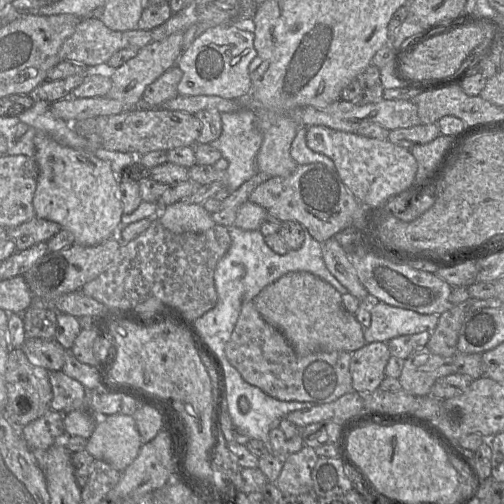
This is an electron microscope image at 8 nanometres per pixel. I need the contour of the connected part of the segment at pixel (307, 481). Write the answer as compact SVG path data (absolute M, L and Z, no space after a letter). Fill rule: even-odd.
M304 445L300 451L284 459L283 468L276 480L276 486L283 496L312 493L311 473L318 458L314 448Z

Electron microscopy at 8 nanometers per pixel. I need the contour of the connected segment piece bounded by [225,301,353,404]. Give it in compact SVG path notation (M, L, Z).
M253 301L243 303L237 323L225 346L225 354L229 363L247 383L277 400L325 404L353 391L349 369L350 352L298 355L285 336L262 318Z

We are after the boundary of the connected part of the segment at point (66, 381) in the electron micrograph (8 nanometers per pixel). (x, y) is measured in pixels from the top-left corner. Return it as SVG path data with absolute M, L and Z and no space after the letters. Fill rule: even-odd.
M50 371L49 383L52 390L51 410L67 414L87 409L88 391L80 382L62 371Z

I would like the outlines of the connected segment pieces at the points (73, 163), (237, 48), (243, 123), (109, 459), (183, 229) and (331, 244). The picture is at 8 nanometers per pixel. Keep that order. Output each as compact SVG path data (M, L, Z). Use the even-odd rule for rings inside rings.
M37 134L34 138L36 146L35 161L39 168L33 206L37 217L58 223L61 228L70 231L74 242L84 246L94 246L116 236L120 230L123 211L119 199L118 177L111 169L111 165L92 152L77 150L62 146L46 135Z
M235 25L214 26L204 31L183 51L176 66L182 71L178 92L183 96L220 96L225 99L246 100L251 94L249 66L257 52L254 47L254 27L239 29Z
M242 109L235 113L221 114L221 116L222 134L210 145L216 148L222 157L228 161L225 187L232 192L257 173L256 157L260 150L263 136L259 129L259 120L256 114L249 109Z
M114 414L98 417L85 450L96 460L123 472L137 457L142 446L134 418Z
M183 200L161 208L157 220L173 233L200 233L216 225L202 205Z
M337 237L322 244L323 260L329 272L360 301L369 301L369 294L359 282L347 250Z

